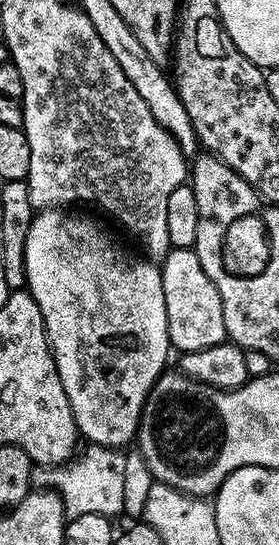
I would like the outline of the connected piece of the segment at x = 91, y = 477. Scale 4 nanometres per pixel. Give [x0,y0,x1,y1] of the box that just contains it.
[31,444,126,520]

